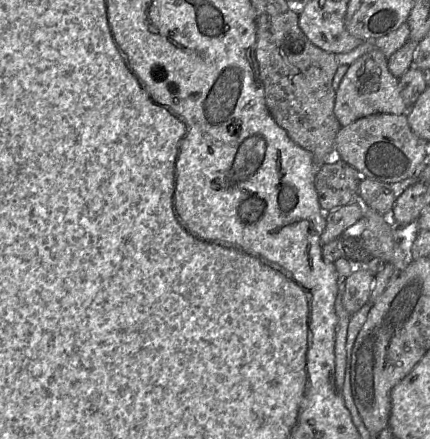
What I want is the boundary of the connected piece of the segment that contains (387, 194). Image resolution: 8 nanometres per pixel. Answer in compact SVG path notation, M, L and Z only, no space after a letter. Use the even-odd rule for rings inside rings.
M365 179L359 184L359 198L372 211L391 214L396 198L404 190L398 190L391 184Z

